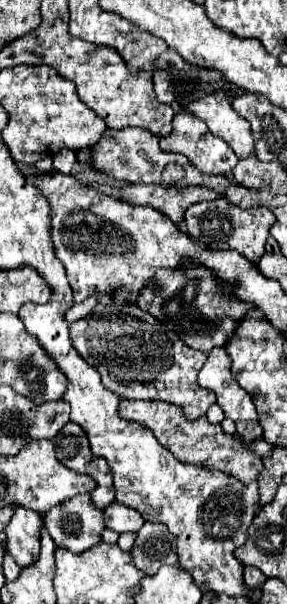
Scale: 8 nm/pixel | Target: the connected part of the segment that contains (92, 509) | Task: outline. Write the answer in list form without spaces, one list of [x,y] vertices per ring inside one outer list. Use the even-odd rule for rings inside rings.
[[[88,493],[54,505],[44,515],[44,525],[54,543],[72,553],[82,553],[100,543],[106,527],[102,509],[92,505]]]

